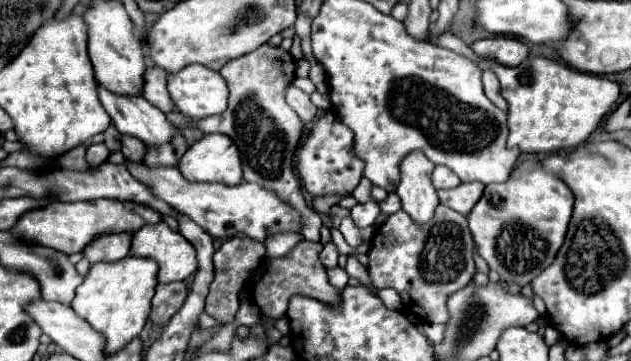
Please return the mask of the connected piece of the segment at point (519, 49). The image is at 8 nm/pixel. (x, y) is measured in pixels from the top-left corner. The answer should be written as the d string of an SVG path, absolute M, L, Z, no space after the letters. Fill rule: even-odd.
M493 36L493 38L477 40L471 48L477 56L493 58L505 66L519 66L529 54L529 48L521 40L507 38L507 36Z

